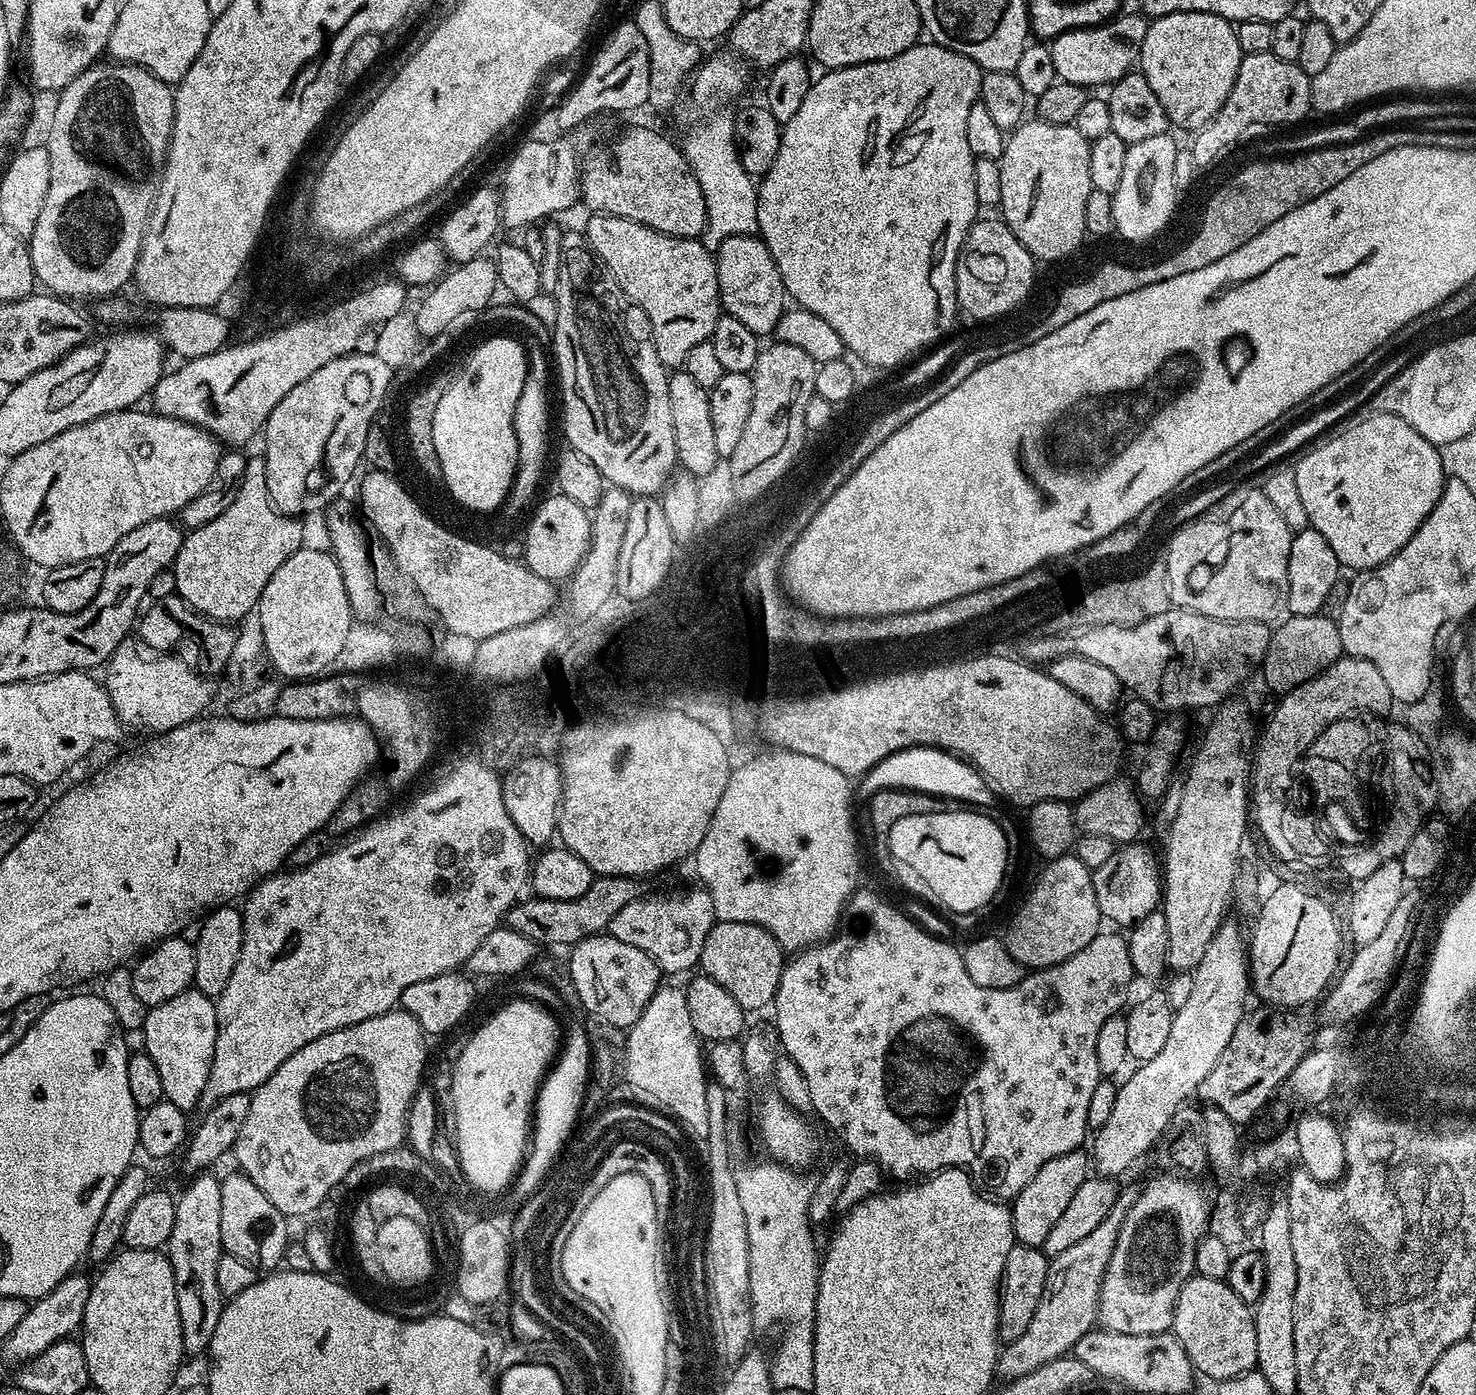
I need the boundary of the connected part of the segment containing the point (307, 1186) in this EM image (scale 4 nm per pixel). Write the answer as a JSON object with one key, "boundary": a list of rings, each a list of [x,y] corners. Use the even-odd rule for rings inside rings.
{"boundary":[[[393,1010],[306,1042],[251,1093],[250,1111],[236,1139],[235,1167],[278,1206],[282,1215],[312,1216],[335,1188],[345,1183],[351,1167],[372,1155],[397,1151],[399,1144],[405,1143],[408,1111],[422,1087],[420,1079],[428,1056],[424,1040],[426,1033],[410,1013]]]}

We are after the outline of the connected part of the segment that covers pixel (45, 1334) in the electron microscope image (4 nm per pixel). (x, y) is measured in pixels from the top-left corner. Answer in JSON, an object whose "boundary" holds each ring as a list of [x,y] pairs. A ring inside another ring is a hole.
{"boundary":[[[80,1270],[71,1272],[66,1278],[62,1278],[62,1282],[58,1282],[58,1286],[54,1286],[54,1290],[50,1290],[50,1294],[28,1304],[22,1322],[14,1326],[14,1330],[2,1346],[6,1359],[16,1360],[15,1362],[33,1360],[35,1356],[42,1354],[42,1350],[54,1346],[59,1340],[67,1340],[81,1331],[86,1314],[86,1302],[90,1302],[92,1289],[92,1280],[84,1277],[82,1272]]]}

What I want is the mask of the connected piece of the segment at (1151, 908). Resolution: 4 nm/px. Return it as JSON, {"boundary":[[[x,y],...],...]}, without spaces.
{"boundary":[[[1133,842],[1117,847],[1114,854],[1103,864],[1094,869],[1092,881],[1094,894],[1098,898],[1098,910],[1105,921],[1113,920],[1116,924],[1131,926],[1138,923],[1146,914],[1157,911],[1162,904],[1162,864],[1156,856],[1141,842]]]}

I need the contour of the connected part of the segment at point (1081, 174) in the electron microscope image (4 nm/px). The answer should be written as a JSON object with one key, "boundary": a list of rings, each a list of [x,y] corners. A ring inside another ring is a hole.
{"boundary":[[[1043,118],[1035,119],[1036,120],[1032,121],[1029,119],[1027,122],[1021,123],[1019,127],[1005,139],[1004,153],[998,157],[1000,166],[999,207],[1001,209],[1004,208],[1004,213],[1002,213],[1004,223],[1007,224],[1008,229],[1024,243],[1025,248],[1028,249],[1029,253],[1038,252],[1041,256],[1059,256],[1061,255],[1061,252],[1067,252],[1072,248],[1072,245],[1076,244],[1076,240],[1081,240],[1086,234],[1084,231],[1086,198],[1094,190],[1092,187],[1092,179],[1090,178],[1090,154],[1088,153],[1090,142],[1072,124],[1049,124],[1048,121]]]}

